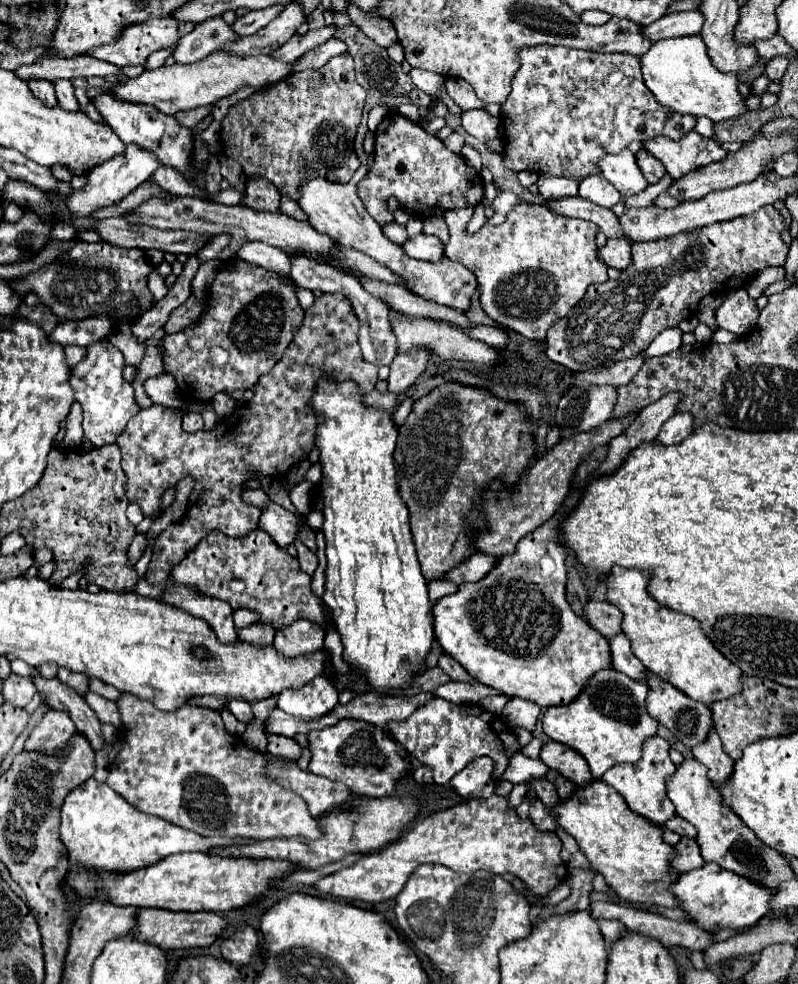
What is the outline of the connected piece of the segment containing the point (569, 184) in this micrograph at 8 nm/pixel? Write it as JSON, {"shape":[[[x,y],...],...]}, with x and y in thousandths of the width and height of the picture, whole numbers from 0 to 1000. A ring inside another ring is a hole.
{"shape":[[[675,180],[673,184],[675,196],[683,202],[701,202],[708,198],[723,198],[723,186],[711,180]]]}

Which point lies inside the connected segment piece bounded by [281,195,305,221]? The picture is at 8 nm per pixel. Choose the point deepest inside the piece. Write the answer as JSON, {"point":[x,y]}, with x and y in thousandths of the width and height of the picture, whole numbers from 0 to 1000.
{"point":[361,209]}

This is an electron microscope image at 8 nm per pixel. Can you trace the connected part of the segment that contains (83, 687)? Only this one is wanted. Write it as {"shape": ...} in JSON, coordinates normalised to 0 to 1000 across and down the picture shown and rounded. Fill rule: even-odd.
{"shape":[[[74,680],[74,692],[89,700],[94,700],[99,706],[107,706],[112,702],[112,688],[104,684],[84,684],[84,680]]]}

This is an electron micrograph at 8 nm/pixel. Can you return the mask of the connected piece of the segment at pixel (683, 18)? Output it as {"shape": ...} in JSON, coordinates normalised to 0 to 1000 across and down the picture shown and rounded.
{"shape":[[[868,9],[868,11],[838,13],[836,17],[828,17],[826,21],[811,25],[806,34],[811,34],[811,38],[816,38],[818,42],[858,38],[858,36],[876,36],[881,23],[883,23],[881,13],[876,9]]]}

